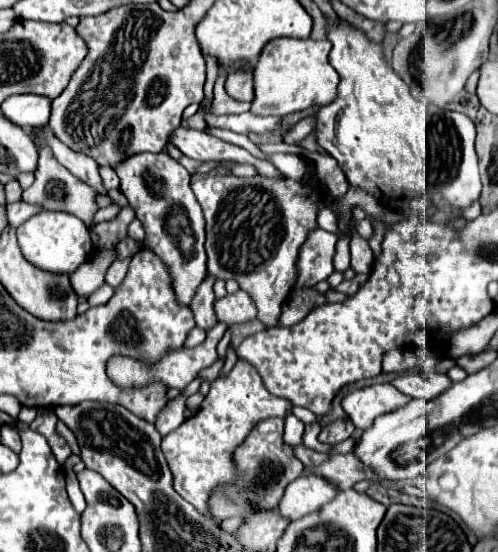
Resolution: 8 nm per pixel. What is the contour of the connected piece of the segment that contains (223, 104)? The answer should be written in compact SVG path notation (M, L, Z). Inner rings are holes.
M218 75L218 81L214 85L214 101L212 101L212 113L214 115L236 115L236 113L244 113L250 111L250 103L242 103L236 101L234 97L230 97L224 89L224 81L226 75Z

